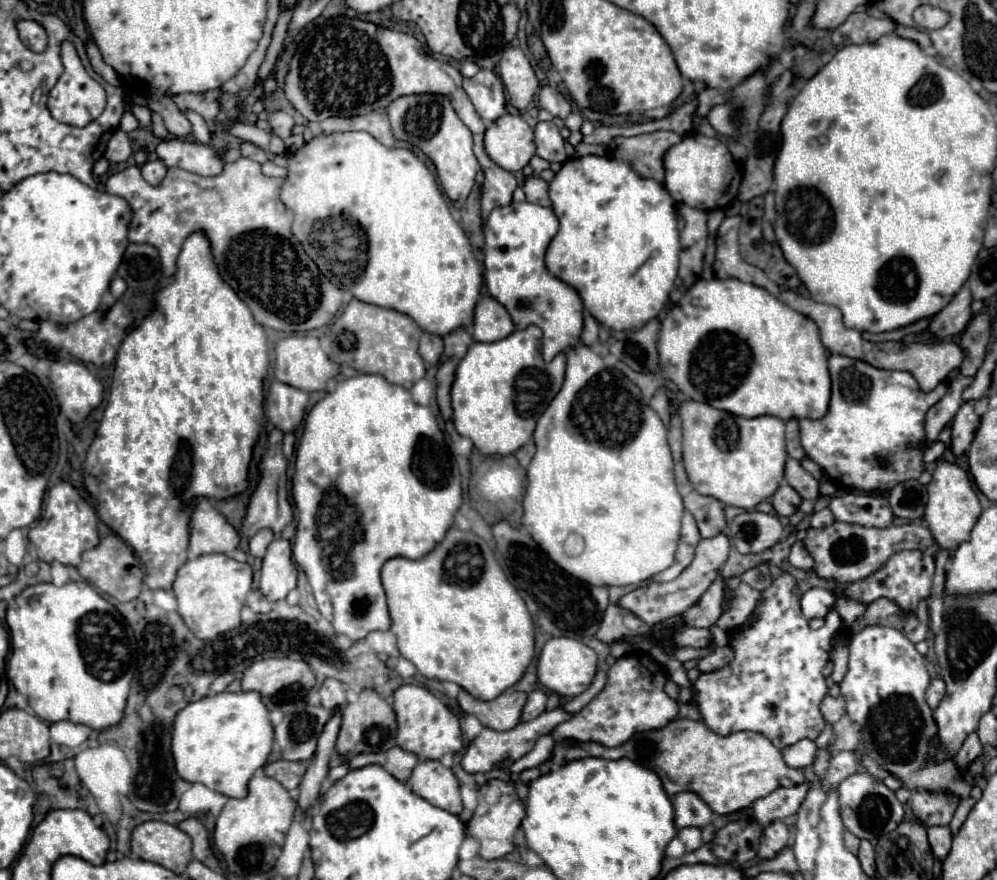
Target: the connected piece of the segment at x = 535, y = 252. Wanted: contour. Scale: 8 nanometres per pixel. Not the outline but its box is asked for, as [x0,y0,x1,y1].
[484,202,584,362]

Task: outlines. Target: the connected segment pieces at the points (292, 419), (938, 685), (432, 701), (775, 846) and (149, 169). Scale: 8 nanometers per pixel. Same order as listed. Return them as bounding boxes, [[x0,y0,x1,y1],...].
[[266,382,308,434],[926,678,946,708],[392,684,464,760],[758,820,790,860],[140,160,168,186]]

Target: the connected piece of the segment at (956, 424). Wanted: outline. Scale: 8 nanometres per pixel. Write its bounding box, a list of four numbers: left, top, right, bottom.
[952,402,980,456]

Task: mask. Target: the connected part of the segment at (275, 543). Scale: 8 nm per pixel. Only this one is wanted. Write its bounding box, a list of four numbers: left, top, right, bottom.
[260,538,298,600]

